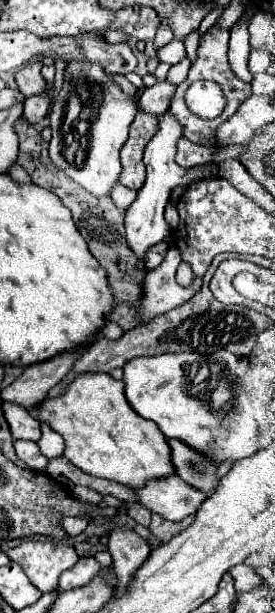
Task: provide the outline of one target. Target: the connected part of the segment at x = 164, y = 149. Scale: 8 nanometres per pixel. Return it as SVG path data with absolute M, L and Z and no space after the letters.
M169 111L158 117L159 130L151 138L151 142L145 148L145 166L147 166L147 180L143 188L137 194L137 200L131 204L131 208L125 214L125 230L127 230L127 244L137 256L137 270L145 270L145 254L151 246L163 242L169 234L171 228L163 218L163 210L169 202L169 194L175 186L187 186L193 180L203 178L214 178L218 173L218 165L208 163L194 168L181 168L175 162L175 152L177 152L177 142L183 136L183 126Z

